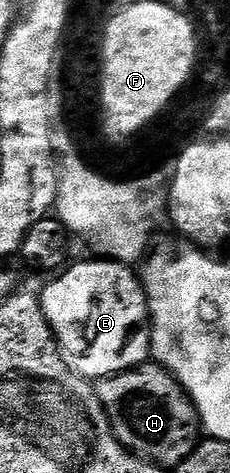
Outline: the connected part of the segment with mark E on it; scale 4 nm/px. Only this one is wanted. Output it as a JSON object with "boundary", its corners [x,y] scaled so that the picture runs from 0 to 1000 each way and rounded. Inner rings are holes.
{"boundary":[[[391,548],[278,564],[235,586],[243,592],[178,617],[178,641],[300,776],[361,801],[426,808],[643,767],[657,645],[626,594],[587,586],[583,564],[513,550]]]}

